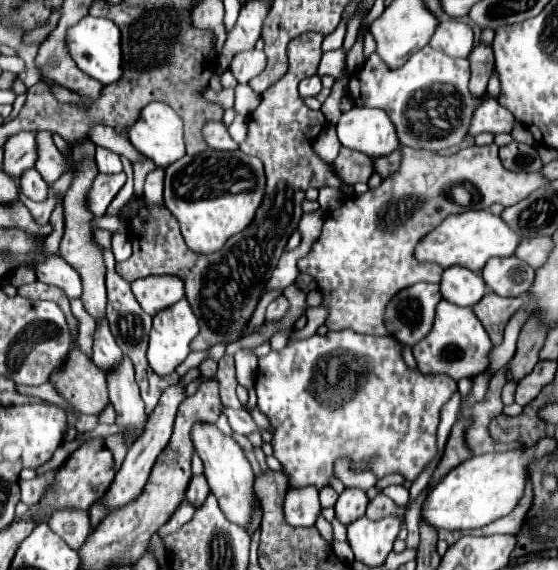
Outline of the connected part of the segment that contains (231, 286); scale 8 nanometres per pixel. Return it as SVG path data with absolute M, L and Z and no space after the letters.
M304 33L288 45L288 73L262 93L262 103L250 115L248 137L240 145L240 151L258 157L266 171L266 193L254 221L226 241L226 245L212 253L200 255L186 247L180 233L178 221L168 209L154 209L144 199L132 199L128 205L134 211L130 223L130 243L134 253L130 259L116 263L116 271L126 281L136 281L148 275L178 275L186 283L186 299L198 317L200 333L192 341L192 349L210 349L218 343L232 343L242 339L248 321L252 319L256 305L266 291L270 275L300 221L300 203L308 187L340 187L342 181L332 173L330 165L320 161L312 151L312 141L322 131L324 115L304 105L298 95L298 83L306 77L316 75L322 57L322 35Z

